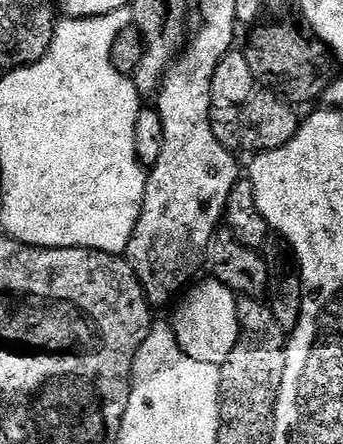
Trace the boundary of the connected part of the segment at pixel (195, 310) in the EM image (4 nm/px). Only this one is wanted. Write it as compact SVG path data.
M214 280L206 281L196 281L178 299L179 307L176 308L175 315L169 322L169 328L175 333L177 344L183 349L185 356L193 360L201 360L201 364L213 364L220 367L225 360L229 360L229 352L233 352L237 344L239 298L225 284Z

